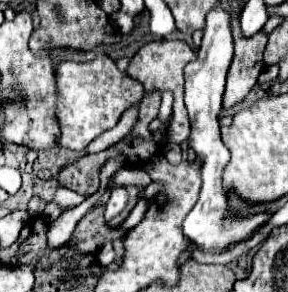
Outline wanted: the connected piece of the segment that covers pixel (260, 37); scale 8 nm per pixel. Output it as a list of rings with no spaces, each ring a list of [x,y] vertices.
[[[234,20],[234,58],[226,76],[226,92],[224,92],[224,110],[240,104],[250,88],[256,84],[258,74],[262,72],[262,52],[266,46],[266,36],[258,32],[250,40],[242,40],[238,32],[238,20]]]

